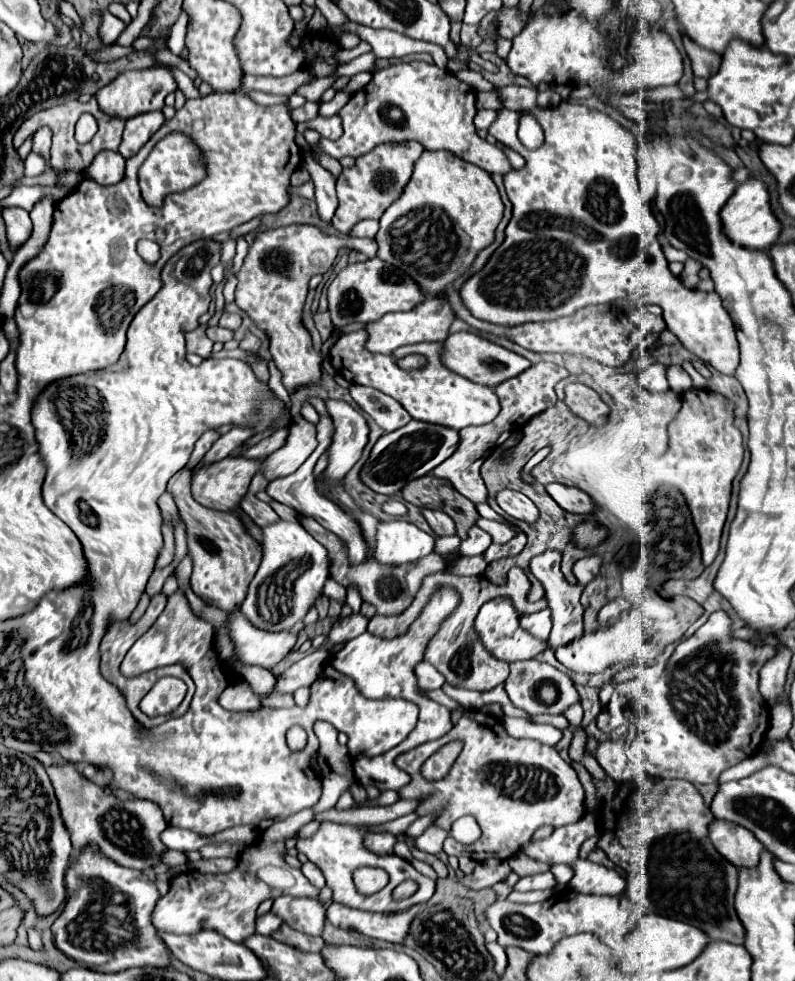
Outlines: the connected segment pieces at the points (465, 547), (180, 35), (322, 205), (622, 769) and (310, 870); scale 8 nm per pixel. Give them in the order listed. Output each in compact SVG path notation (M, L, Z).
M474 525L474 527L468 531L468 539L460 541L460 547L458 547L456 555L482 555L482 553L488 549L490 543L492 543L490 535L484 533L482 529L478 529L478 527Z
M182 13L178 21L176 21L176 25L172 27L170 39L168 39L168 49L170 49L174 55L178 55L178 57L180 57L182 51L184 51L184 27L186 27L186 15Z
M304 153L302 159L302 167L310 173L312 181L314 181L314 191L316 191L316 203L318 203L318 213L320 217L328 223L338 207L338 199L336 199L336 189L334 189L334 177L320 167L318 163L310 156Z
M588 739L588 751L596 757L600 767L612 777L614 781L628 781L634 775L634 769L626 763L624 743L622 741L606 741L598 743L596 739Z
M302 865L302 873L304 873L304 877L306 877L314 887L318 887L318 889L322 889L322 887L326 885L324 875L322 875L322 871L320 871L316 865Z

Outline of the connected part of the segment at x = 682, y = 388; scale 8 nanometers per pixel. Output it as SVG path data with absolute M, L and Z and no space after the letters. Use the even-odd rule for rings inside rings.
M670 365L666 377L668 377L670 389L672 389L674 393L678 393L678 395L682 395L682 393L686 393L688 389L692 389L692 379L690 379L690 375L682 369L682 365Z

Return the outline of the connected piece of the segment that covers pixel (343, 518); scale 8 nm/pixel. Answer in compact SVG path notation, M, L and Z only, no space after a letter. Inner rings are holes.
M320 415L320 421L318 421L316 429L318 429L318 441L320 441L318 447L316 447L316 451L304 461L304 465L300 467L300 471L294 471L292 475L286 475L286 477L280 477L280 479L270 481L268 487L266 487L266 493L268 493L274 501L292 507L292 509L294 509L296 513L300 513L300 515L312 517L312 519L318 521L324 529L328 529L330 533L334 533L334 535L338 535L340 539L344 539L344 541L348 543L348 559L350 559L350 565L356 565L356 563L362 563L362 561L366 559L366 543L364 543L364 539L362 539L360 525L358 525L358 521L356 521L352 515L344 513L336 503L332 503L330 499L318 495L318 491L316 491L316 479L314 479L314 475L312 475L312 469L314 469L318 457L328 449L330 441L332 441L332 435L334 435L332 419L330 419L328 415Z

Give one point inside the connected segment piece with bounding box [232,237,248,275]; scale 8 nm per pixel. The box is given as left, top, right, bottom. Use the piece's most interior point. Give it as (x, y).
(242, 248)

